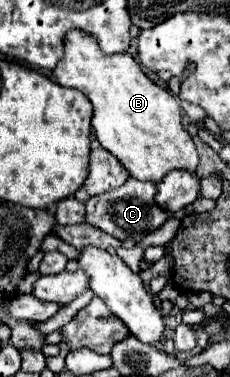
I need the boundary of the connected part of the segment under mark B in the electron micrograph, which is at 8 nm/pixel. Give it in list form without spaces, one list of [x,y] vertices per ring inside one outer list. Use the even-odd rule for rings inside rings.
[[[72,30],[66,34],[64,44],[66,54],[56,66],[54,76],[58,84],[76,88],[88,96],[94,106],[92,128],[98,142],[120,160],[130,176],[158,184],[172,170],[196,172],[196,144],[182,126],[182,108],[174,94],[148,80],[128,52],[112,56],[102,54],[94,36]]]

